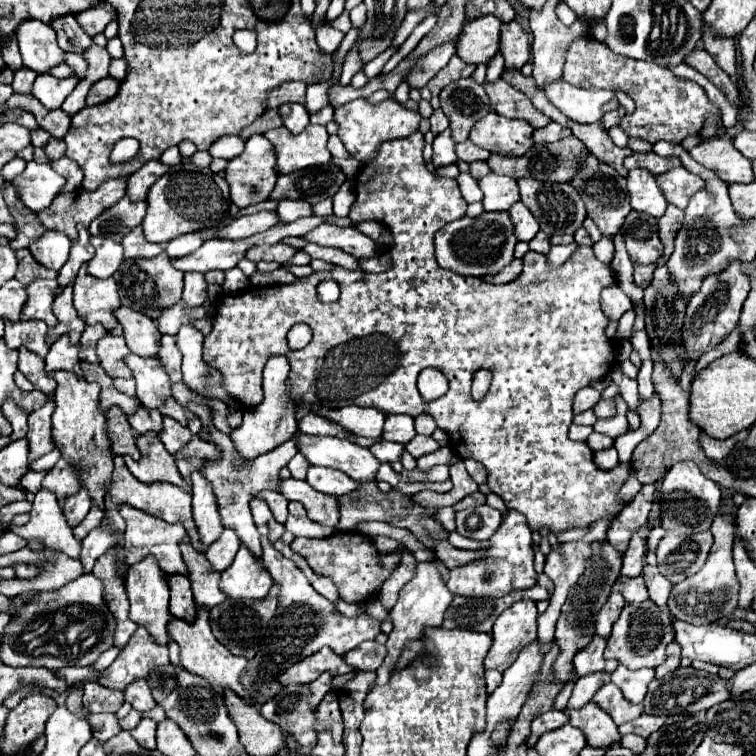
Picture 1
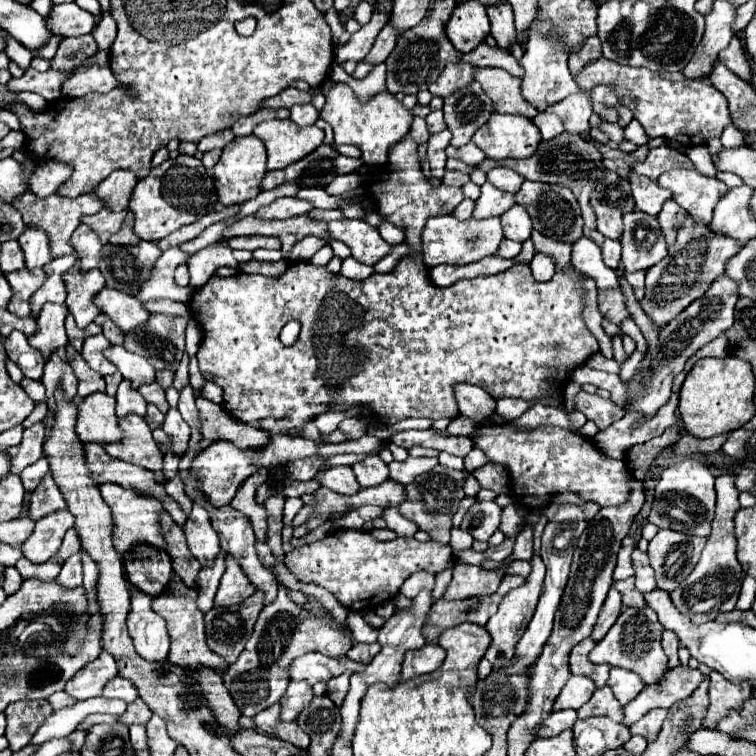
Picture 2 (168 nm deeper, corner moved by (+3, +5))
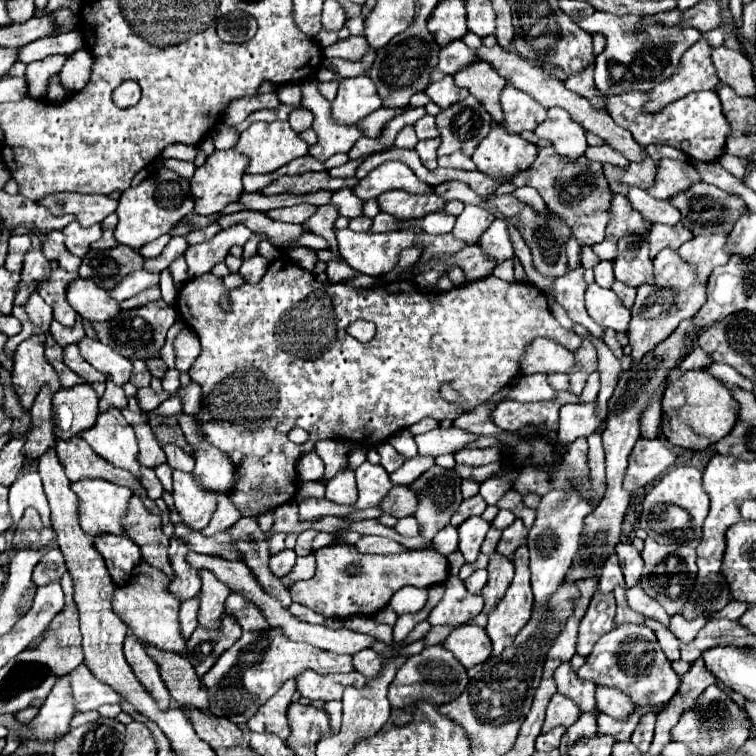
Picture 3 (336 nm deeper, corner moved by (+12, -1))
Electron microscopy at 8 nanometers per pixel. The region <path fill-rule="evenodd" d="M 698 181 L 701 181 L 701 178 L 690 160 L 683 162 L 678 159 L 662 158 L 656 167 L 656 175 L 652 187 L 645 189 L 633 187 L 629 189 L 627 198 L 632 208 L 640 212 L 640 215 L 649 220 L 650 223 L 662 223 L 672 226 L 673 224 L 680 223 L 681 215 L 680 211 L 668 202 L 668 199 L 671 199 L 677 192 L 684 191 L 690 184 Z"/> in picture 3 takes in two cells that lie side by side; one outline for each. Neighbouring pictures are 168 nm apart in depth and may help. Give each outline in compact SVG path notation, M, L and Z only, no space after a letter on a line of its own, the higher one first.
M662 158L656 167L652 187L645 188L645 192L653 198L668 200L698 181L701 181L701 178L690 160L683 162L678 159Z
M633 187L629 189L627 198L634 210L649 220L650 223L673 224L680 223L680 211L668 200L659 200L649 196L645 189Z

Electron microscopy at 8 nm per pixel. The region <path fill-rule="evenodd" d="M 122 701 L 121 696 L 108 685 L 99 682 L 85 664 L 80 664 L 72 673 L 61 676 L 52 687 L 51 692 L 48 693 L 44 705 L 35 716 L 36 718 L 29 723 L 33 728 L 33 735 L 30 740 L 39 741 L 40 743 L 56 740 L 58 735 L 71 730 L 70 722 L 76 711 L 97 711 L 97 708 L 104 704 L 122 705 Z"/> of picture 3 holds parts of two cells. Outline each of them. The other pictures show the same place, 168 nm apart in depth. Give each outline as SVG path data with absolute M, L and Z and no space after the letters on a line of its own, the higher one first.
M85 664L71 673L71 694L77 711L97 711L104 704L122 705L123 701L112 688L99 682Z
M71 673L58 679L43 704L29 723L33 728L30 740L40 743L56 740L58 735L71 730L70 722L77 711L71 694Z

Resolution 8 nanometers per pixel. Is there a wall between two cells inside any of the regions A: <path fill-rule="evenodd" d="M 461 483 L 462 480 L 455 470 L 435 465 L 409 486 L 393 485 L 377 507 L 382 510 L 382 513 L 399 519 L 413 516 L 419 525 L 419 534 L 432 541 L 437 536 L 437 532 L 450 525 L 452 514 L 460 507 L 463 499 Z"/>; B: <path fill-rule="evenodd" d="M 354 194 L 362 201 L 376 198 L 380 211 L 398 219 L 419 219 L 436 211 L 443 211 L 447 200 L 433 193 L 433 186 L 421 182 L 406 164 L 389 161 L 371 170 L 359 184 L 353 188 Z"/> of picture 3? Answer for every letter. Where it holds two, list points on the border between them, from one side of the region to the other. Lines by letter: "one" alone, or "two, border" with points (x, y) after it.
A: two, border (409, 486), (417, 498), (413, 515)
B: two, border (432, 193), (412, 193), (396, 188), (387, 189), (376, 198)

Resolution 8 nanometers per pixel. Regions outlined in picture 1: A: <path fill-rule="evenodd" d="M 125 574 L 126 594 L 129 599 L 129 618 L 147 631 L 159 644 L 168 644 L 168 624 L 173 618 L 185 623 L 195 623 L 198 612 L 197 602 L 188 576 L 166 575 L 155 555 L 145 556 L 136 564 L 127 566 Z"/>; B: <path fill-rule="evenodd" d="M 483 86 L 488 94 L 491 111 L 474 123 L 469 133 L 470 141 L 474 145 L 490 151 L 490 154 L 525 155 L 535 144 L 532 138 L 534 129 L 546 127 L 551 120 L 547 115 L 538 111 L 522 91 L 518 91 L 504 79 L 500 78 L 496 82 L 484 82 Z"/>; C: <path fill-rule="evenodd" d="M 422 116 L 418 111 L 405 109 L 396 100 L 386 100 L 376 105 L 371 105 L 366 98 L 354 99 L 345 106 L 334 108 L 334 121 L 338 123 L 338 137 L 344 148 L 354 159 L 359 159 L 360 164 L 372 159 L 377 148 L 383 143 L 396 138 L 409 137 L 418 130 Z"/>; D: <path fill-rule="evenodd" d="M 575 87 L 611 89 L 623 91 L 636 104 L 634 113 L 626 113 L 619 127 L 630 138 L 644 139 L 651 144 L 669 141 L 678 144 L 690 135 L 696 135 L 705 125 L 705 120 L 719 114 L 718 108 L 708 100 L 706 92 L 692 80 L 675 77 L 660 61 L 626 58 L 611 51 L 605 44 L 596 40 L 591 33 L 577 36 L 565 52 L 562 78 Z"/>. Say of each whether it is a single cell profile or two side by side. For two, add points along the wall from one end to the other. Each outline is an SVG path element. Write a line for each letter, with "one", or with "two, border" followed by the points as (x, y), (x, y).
A: two, border (167, 576), (166, 582), (169, 589), (168, 609), (173, 617)
B: two, border (491, 110), (493, 109), (509, 118), (523, 119), (534, 128)
C: one
D: one

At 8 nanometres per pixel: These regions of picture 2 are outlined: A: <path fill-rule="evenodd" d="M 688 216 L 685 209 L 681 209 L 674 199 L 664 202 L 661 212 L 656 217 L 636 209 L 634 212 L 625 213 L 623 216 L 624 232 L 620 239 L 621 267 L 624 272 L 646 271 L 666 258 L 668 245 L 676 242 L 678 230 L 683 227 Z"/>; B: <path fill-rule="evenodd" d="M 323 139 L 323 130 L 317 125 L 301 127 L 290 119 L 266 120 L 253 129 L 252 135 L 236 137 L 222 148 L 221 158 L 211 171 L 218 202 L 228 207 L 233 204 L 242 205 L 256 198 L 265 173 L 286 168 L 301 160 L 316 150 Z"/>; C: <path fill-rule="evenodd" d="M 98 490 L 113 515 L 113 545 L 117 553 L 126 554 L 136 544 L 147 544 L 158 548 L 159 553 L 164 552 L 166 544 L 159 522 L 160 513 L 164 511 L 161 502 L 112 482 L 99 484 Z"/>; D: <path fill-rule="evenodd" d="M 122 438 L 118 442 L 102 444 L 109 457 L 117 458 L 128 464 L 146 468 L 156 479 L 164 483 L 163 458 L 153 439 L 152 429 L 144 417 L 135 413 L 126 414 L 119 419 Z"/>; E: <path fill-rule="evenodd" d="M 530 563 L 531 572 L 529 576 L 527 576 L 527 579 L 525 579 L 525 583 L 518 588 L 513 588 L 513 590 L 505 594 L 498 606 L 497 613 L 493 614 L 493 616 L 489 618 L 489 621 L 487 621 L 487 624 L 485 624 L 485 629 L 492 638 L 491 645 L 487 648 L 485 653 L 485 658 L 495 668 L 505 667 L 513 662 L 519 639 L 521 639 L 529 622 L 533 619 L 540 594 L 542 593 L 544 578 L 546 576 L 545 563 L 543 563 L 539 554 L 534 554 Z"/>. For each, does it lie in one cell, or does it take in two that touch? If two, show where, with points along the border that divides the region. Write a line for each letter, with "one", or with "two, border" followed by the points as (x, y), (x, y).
A: two, border (656, 217), (661, 231), (667, 245)
B: two, border (252, 135), (255, 135), (264, 146), (266, 152), (265, 167), (267, 171)
C: one
D: one
E: one

